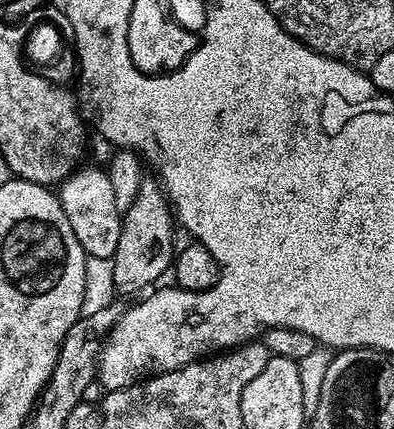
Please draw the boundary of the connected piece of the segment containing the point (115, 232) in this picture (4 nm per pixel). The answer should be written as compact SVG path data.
M76 170L58 184L57 194L63 207L65 217L69 217L69 225L73 229L73 237L81 245L88 257L105 257L114 259L117 245L123 232L123 216L117 209L117 197L113 197L113 185L109 185L106 170Z

